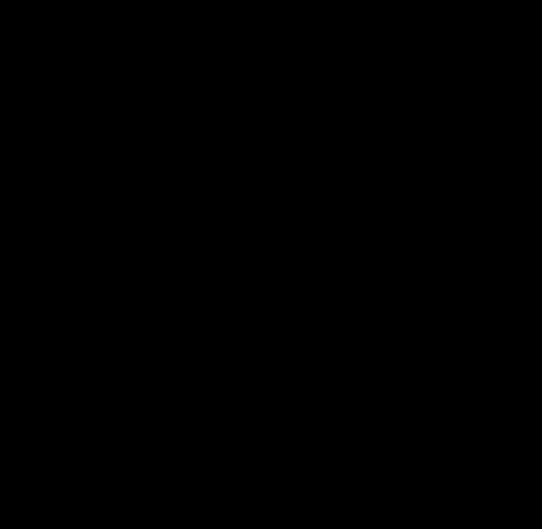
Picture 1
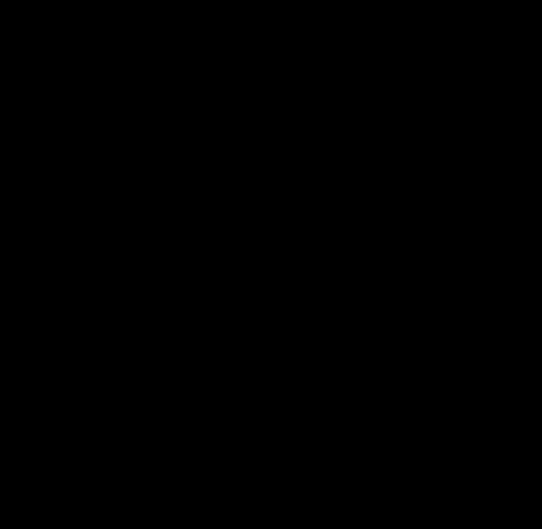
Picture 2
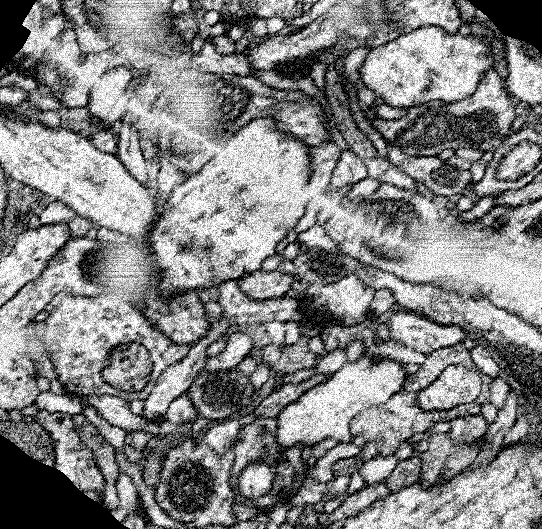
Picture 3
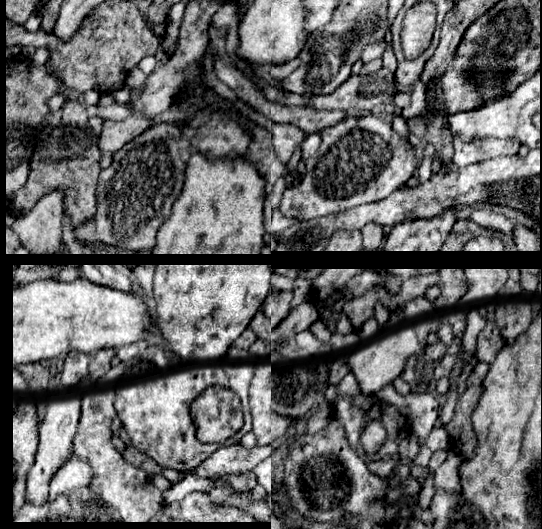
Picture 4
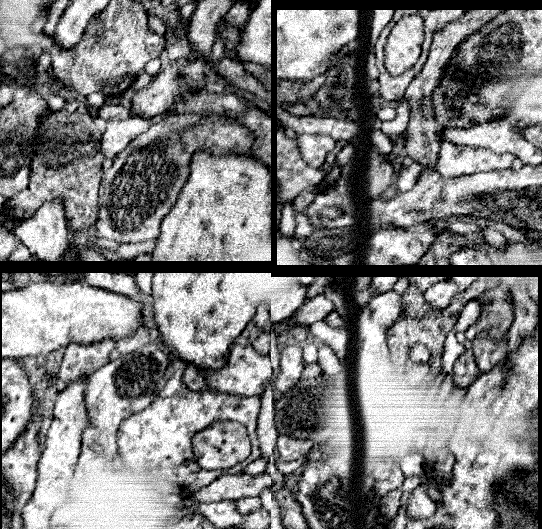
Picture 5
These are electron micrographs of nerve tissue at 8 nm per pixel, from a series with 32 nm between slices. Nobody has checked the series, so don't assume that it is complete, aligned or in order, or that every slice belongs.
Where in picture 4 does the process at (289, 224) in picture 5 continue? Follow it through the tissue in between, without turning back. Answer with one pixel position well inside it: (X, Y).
(270, 214)

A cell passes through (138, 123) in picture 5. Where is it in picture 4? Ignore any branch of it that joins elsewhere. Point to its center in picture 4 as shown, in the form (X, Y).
(116, 133)

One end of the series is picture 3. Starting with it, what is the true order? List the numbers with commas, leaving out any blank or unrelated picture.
3, 4, 5

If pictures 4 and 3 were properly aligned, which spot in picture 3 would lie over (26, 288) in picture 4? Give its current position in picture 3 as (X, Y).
(60, 131)

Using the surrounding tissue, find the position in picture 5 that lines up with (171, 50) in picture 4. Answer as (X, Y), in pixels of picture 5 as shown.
(178, 51)

